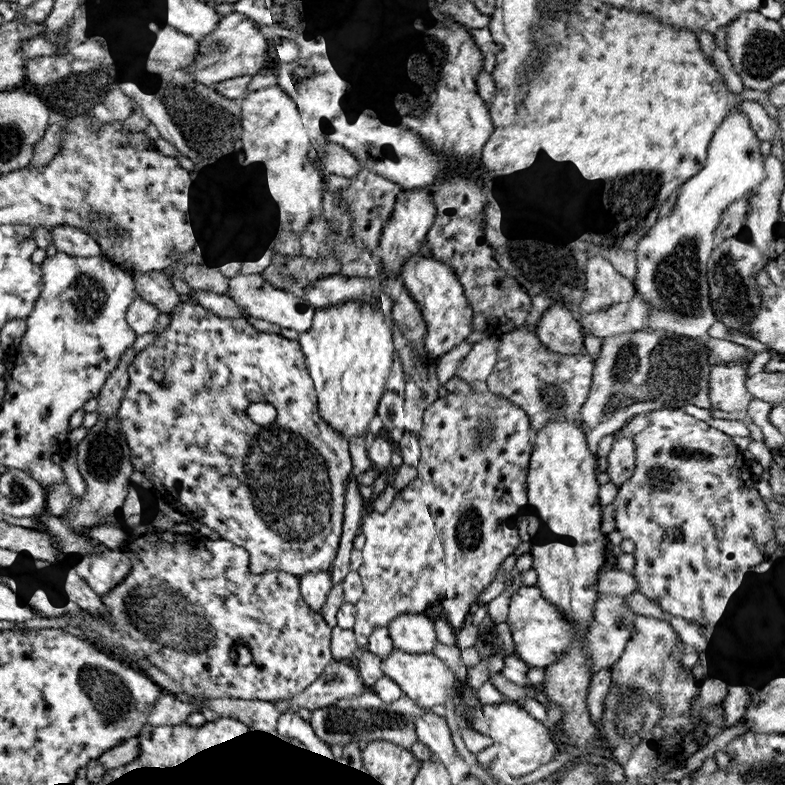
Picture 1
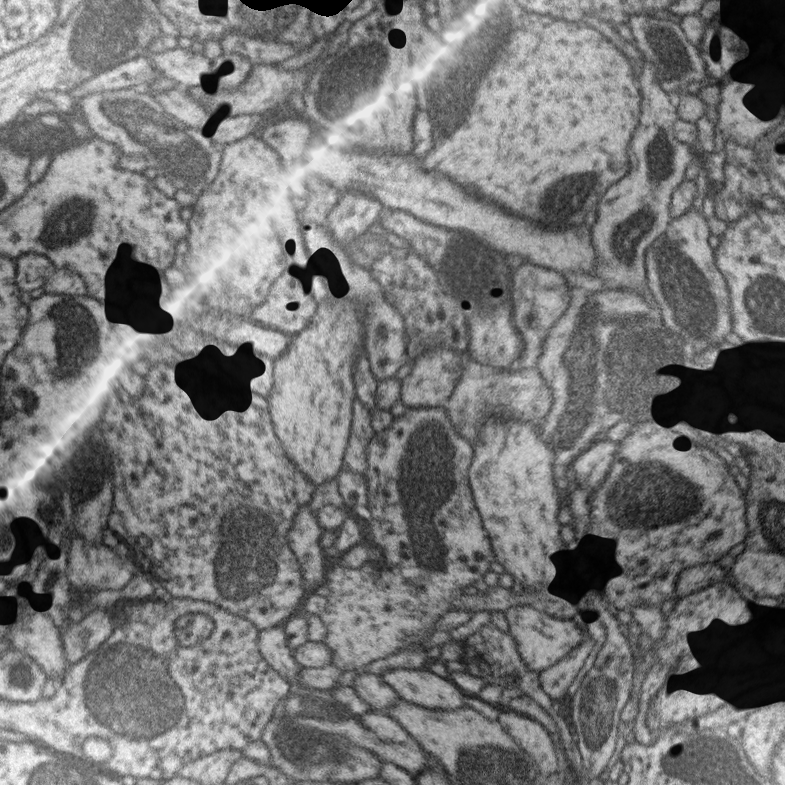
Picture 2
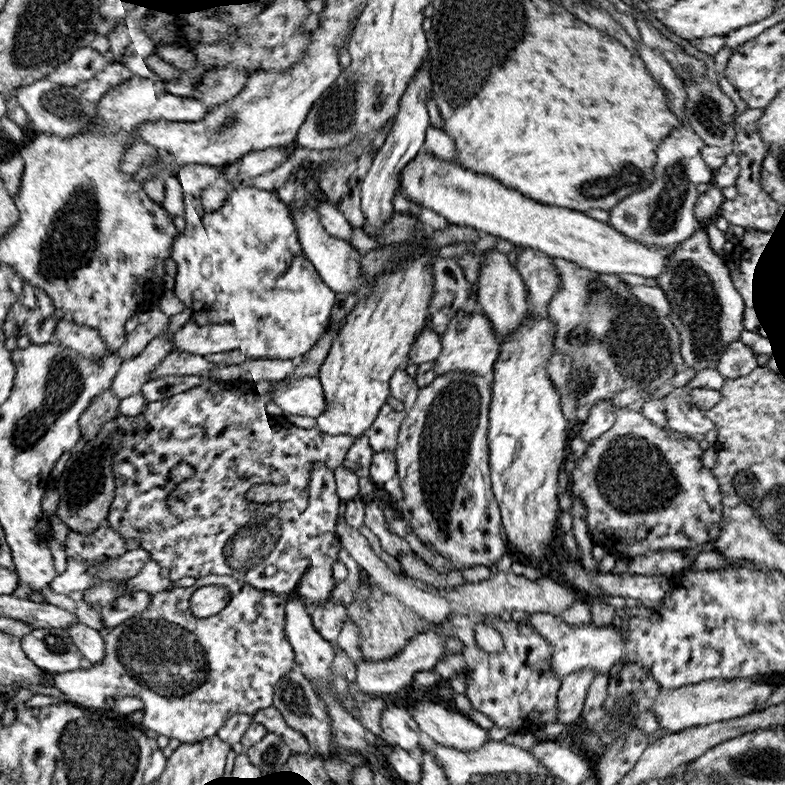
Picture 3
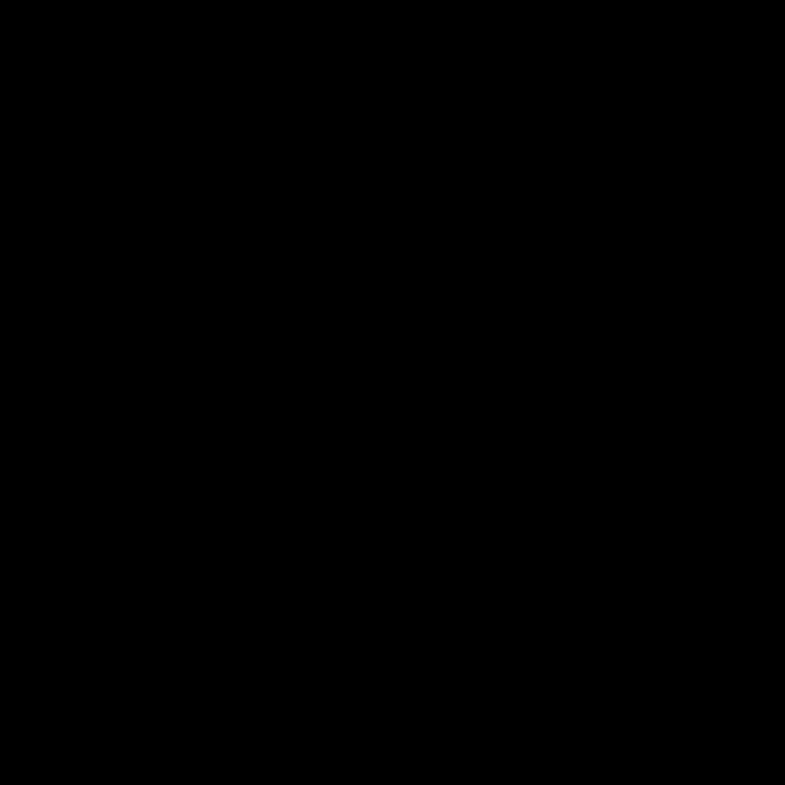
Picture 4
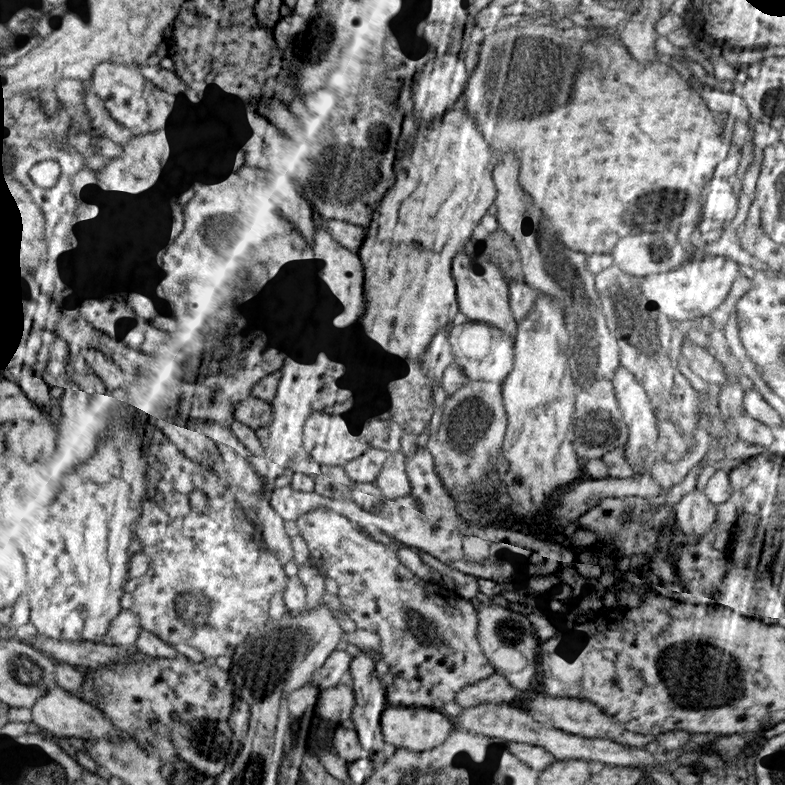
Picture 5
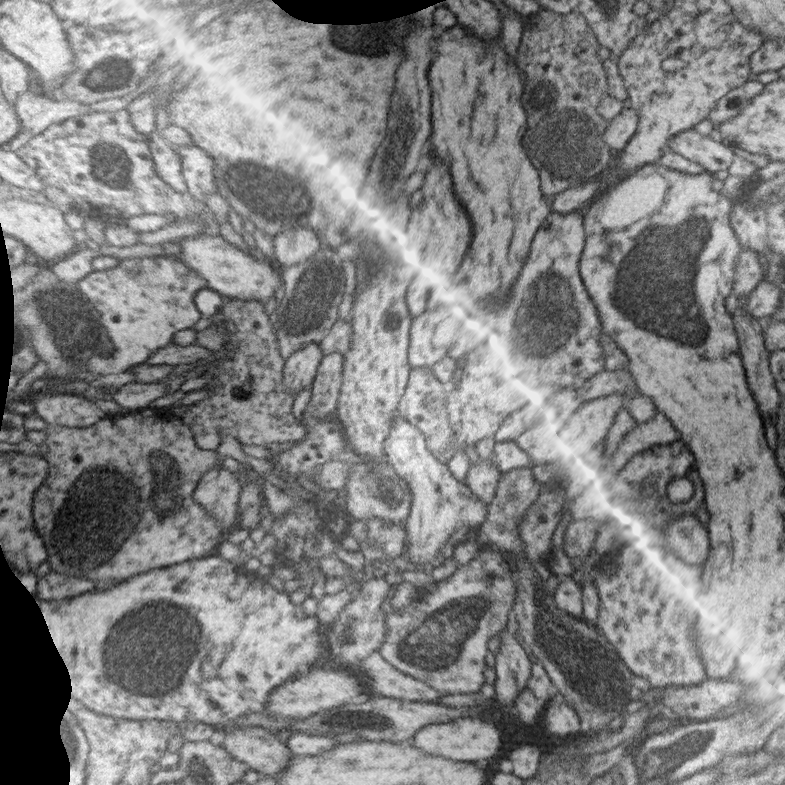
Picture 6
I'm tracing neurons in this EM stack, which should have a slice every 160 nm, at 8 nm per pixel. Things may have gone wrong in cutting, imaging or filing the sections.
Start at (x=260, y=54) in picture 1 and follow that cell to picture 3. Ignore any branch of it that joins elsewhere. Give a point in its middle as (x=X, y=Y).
(x=224, y=80)

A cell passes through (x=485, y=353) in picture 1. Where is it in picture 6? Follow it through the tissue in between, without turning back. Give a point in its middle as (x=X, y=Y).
(x=433, y=337)

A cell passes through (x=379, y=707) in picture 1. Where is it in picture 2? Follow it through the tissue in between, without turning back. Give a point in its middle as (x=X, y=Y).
(x=303, y=754)

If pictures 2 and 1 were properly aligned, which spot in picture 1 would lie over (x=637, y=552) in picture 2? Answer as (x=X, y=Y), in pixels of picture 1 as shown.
(x=661, y=533)

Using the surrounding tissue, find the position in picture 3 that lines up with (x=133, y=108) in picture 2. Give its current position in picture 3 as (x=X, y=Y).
(x=88, y=109)

